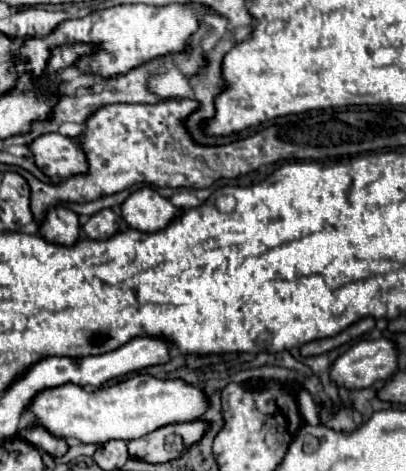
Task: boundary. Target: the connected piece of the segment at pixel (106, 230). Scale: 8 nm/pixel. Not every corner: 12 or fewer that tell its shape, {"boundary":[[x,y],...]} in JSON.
{"boundary":[[111,208],[93,214],[83,232],[93,240],[109,240],[121,230]]}

